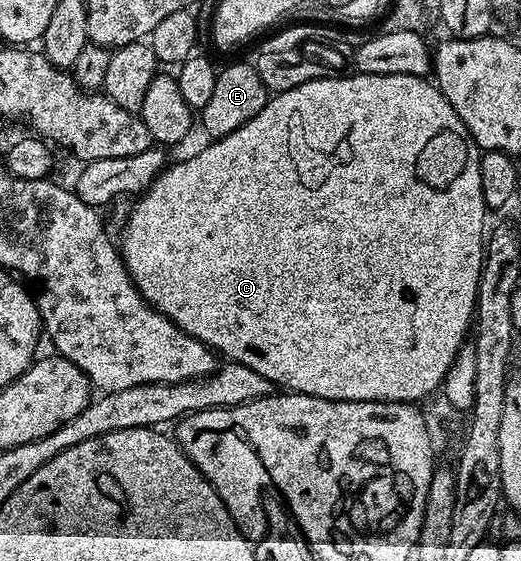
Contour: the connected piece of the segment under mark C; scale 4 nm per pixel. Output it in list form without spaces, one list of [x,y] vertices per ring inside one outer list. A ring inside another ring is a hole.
[[[352,72],[350,75],[313,79],[309,83],[301,83],[301,87],[293,87],[284,93],[274,94],[268,100],[267,105],[261,107],[261,111],[257,111],[257,115],[253,119],[249,119],[249,123],[245,123],[245,127],[237,127],[237,131],[207,144],[211,145],[205,146],[200,153],[193,154],[188,161],[179,161],[176,165],[168,164],[163,172],[156,177],[155,182],[136,200],[140,201],[132,207],[131,214],[127,217],[127,226],[123,229],[123,245],[121,241],[123,265],[134,279],[139,294],[145,298],[147,304],[152,305],[156,313],[170,319],[178,329],[214,349],[216,354],[223,356],[224,353],[224,358],[227,361],[235,361],[238,365],[244,365],[257,371],[257,375],[269,379],[272,386],[283,391],[304,393],[330,401],[406,401],[408,403],[419,403],[422,397],[429,396],[434,389],[436,392],[442,386],[443,380],[447,378],[451,366],[459,358],[459,354],[472,332],[473,322],[476,320],[476,301],[485,252],[483,220],[489,216],[489,210],[481,191],[481,167],[479,166],[481,150],[469,135],[465,123],[461,123],[457,111],[453,111],[449,99],[445,99],[439,86],[430,80],[413,75],[365,75]]]

